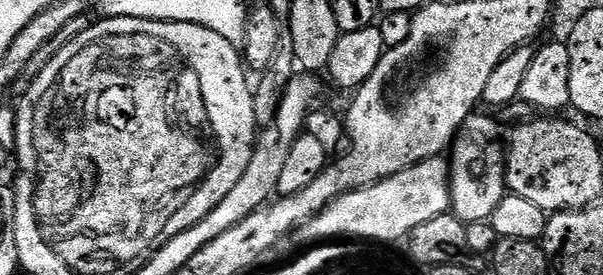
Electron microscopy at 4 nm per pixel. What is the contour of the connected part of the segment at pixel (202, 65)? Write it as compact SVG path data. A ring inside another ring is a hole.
M111 16L109 18L99 19L99 24L94 24L91 28L86 28L82 33L76 34L71 40L67 39L53 58L46 63L44 70L35 80L29 81L25 89L30 96L30 100L38 100L46 88L50 88L50 80L58 76L58 68L82 48L82 44L90 44L90 40L98 40L98 36L106 36L106 32L134 32L134 28L142 28L142 32L150 32L150 36L166 36L166 40L174 40L182 52L186 52L186 60L198 68L198 76L202 76L202 92L206 92L206 104L210 104L210 116L214 116L214 128L218 128L218 140L222 140L222 168L206 180L206 188L166 224L166 232L162 232L163 242L168 242L168 238L176 238L180 230L188 230L188 226L196 226L200 218L204 218L244 178L244 170L248 170L248 162L254 153L256 143L256 129L259 127L254 117L254 94L252 84L246 81L248 77L247 69L244 67L239 49L233 44L229 44L220 34L212 34L204 26L195 24L173 24L167 20L141 20L140 18L128 18L127 16ZM255 131L255 132L254 132Z

